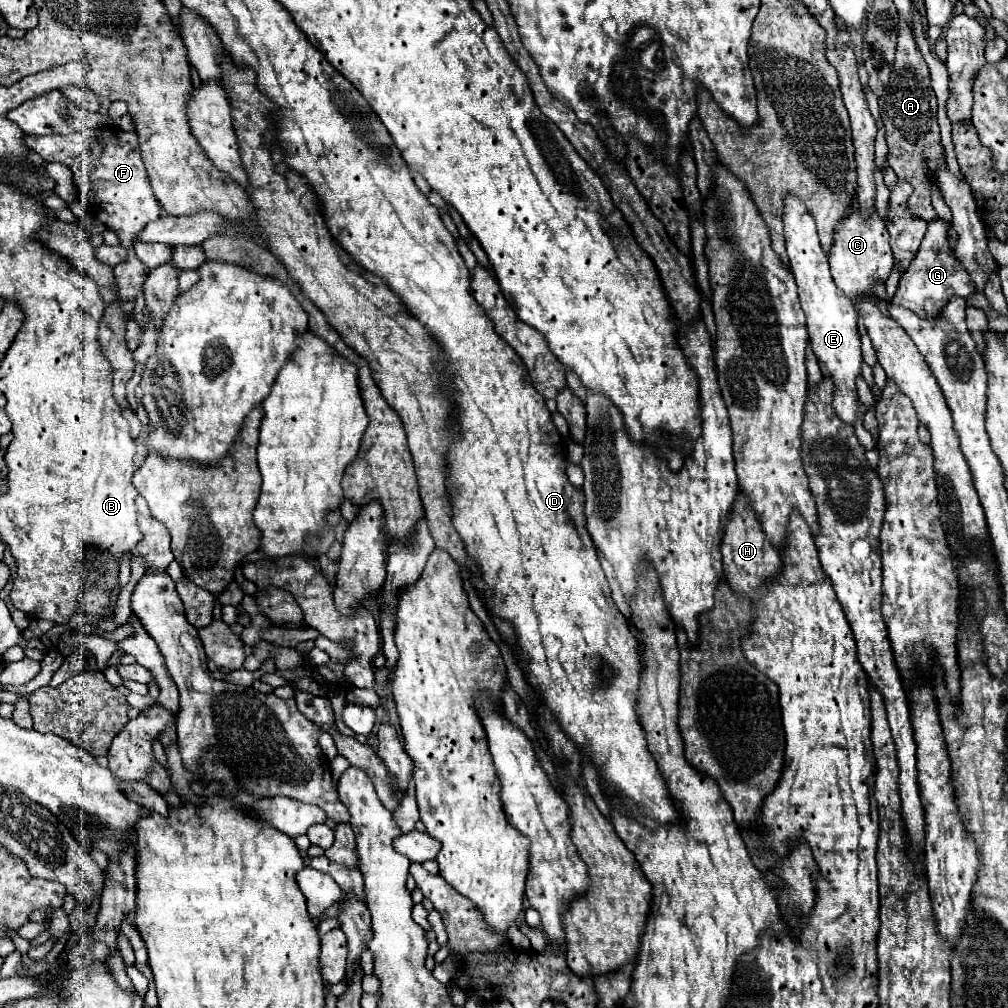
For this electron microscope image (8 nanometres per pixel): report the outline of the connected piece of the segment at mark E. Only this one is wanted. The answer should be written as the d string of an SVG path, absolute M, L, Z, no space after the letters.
M786 196L784 198L784 236L786 236L786 250L790 258L790 270L796 278L798 296L802 302L802 310L806 314L806 326L810 334L812 350L830 372L830 380L834 382L834 398L832 408L836 416L844 422L854 426L860 418L860 400L856 390L856 378L862 374L862 352L860 352L860 336L858 336L858 314L856 308L832 282L830 270L828 270L828 256L822 252L818 234L816 234L816 222L804 208L804 204L798 198Z

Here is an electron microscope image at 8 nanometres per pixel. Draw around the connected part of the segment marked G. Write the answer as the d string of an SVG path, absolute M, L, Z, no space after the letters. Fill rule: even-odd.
M940 218L932 220L928 224L928 230L920 244L918 254L910 262L908 270L904 270L900 276L900 284L892 298L892 306L908 308L914 314L918 314L918 318L924 318L926 322L936 322L936 320L940 320L942 310L950 302L952 296L968 298L972 294L974 294L974 286L968 278L968 272L954 258L954 252L948 244L948 224Z

